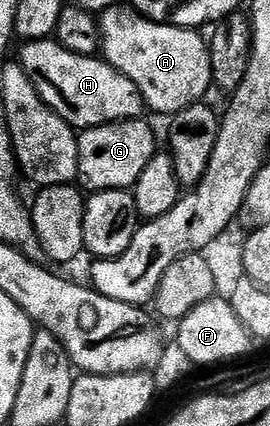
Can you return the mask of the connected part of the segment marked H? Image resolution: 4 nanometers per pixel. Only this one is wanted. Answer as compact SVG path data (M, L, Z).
M53 38L30 40L20 46L19 63L27 78L31 78L39 98L43 98L45 105L57 112L59 118L72 124L74 129L98 128L122 120L136 120L146 111L145 100L135 82L112 68L108 60L96 55L81 56L77 52L70 52Z

